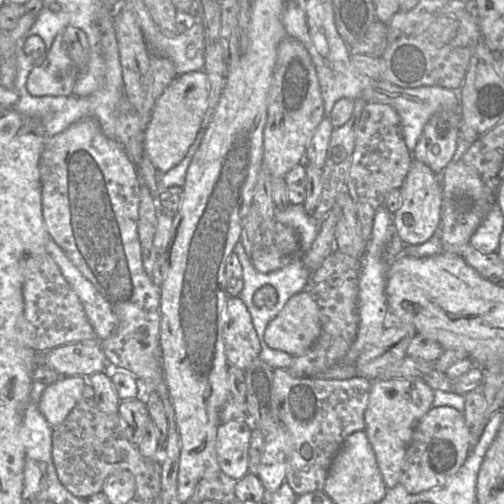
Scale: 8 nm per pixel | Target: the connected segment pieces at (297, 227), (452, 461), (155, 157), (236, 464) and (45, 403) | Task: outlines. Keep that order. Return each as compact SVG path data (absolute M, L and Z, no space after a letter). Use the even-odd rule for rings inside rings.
M288 204L283 209L275 208L274 219L292 227L300 237L301 251L304 253L317 236L320 222L308 214L303 204Z
M432 406L414 429L399 484L412 494L443 486L463 465L471 446L472 432L463 414L450 406Z
M191 71L177 77L155 101L146 130L145 154L159 173L177 165L193 144L208 105L208 79L204 71Z
M242 420L223 422L217 430L216 454L220 474L240 479L250 473L249 444L253 428Z
M62 376L43 390L37 409L51 427L61 424L80 400L86 378Z

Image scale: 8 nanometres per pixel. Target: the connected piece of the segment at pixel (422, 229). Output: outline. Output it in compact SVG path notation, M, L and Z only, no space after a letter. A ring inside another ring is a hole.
M414 160L400 187L401 205L392 214L395 234L405 246L421 245L427 242L441 223L444 194L440 174L435 174L426 164Z

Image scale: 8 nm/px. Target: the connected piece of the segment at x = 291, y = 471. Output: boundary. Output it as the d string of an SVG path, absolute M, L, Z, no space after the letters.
M272 368L274 391L284 425L290 433L291 459L286 472L290 488L299 496L323 492L328 470L347 436L365 428L364 413L367 408L372 381L355 376L346 380L293 376L287 369Z

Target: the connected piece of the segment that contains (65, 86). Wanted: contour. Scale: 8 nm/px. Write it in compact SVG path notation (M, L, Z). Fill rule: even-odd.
M61 30L43 63L28 75L26 89L33 96L72 96L79 69L67 53Z

